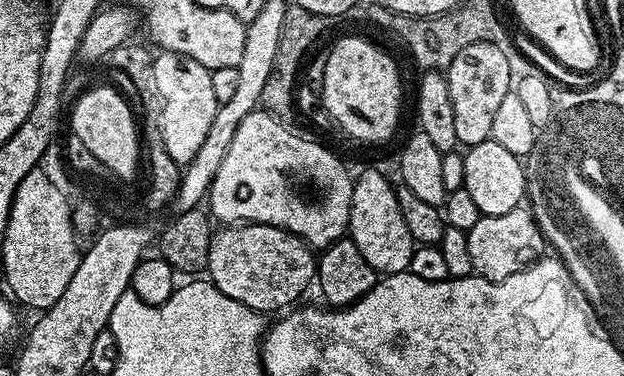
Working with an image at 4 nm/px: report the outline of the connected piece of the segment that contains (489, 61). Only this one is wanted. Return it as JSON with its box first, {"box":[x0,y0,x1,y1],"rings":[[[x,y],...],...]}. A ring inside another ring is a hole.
{"box":[444,43,512,147],"rings":[[[472,43],[464,47],[444,70],[448,95],[452,95],[452,116],[456,122],[456,139],[459,146],[469,147],[490,140],[492,122],[504,95],[512,92],[508,62],[499,48],[491,43]]]}

